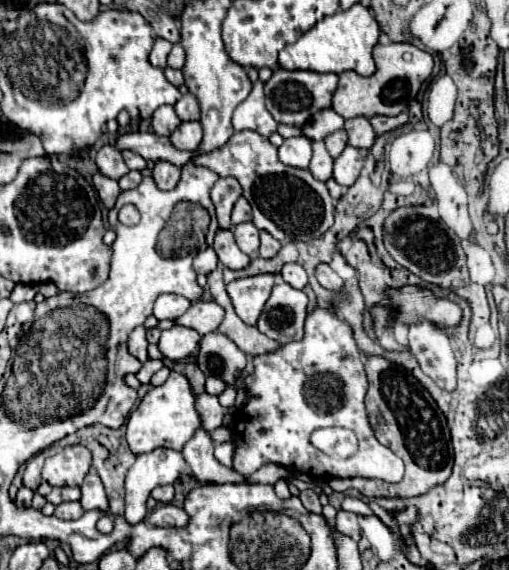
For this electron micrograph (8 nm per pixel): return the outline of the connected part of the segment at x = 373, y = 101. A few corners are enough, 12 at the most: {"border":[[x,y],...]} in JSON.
{"border":[[377,44],[377,72],[343,72],[333,110],[397,116],[431,76],[413,44]]}

